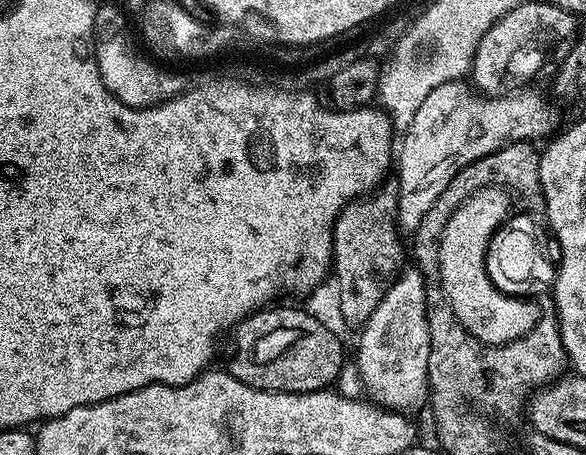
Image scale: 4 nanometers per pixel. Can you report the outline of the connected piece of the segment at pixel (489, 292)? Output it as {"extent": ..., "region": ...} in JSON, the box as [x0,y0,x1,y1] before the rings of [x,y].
{"extent":[432,192,539,348],"region":[[[482,192],[470,200],[456,214],[450,230],[446,230],[442,254],[436,260],[436,272],[432,272],[432,276],[436,276],[436,288],[440,288],[440,300],[444,300],[444,308],[448,308],[448,316],[452,316],[452,324],[456,324],[472,344],[480,344],[480,348],[504,347],[516,341],[521,337],[518,316],[534,316],[539,308],[533,301],[504,294],[487,276],[488,243],[484,238],[491,239],[499,226],[506,222],[502,216],[504,210],[506,198],[500,192]]]}

